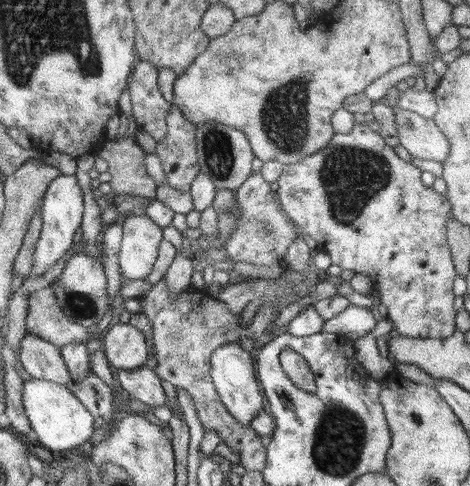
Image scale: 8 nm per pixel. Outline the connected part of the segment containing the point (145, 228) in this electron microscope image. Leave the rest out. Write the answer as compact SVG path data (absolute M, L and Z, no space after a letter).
M131 215L122 223L123 235L118 264L128 280L146 278L158 257L163 239L160 226L148 216Z

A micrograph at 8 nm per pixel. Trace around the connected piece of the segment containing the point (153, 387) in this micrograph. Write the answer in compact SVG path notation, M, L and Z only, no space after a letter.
M147 365L132 371L119 370L115 377L118 378L120 387L132 394L136 400L153 407L167 404L161 378Z

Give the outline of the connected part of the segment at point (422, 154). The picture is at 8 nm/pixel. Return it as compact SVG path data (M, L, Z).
M401 109L395 116L400 144L411 156L441 163L448 158L450 143L433 120Z

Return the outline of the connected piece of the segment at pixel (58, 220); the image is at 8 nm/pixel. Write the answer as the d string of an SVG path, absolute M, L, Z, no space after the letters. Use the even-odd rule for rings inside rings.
M60 173L48 185L41 202L42 229L34 251L33 272L44 274L72 248L74 234L81 225L84 212L83 194L74 175Z

